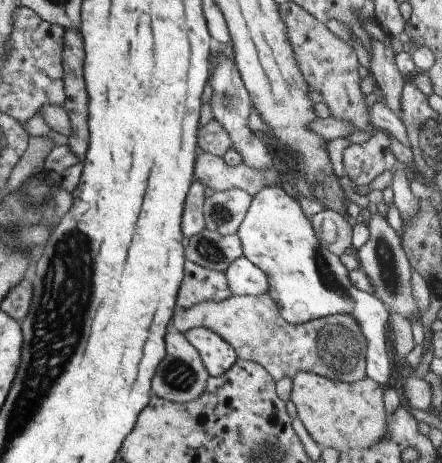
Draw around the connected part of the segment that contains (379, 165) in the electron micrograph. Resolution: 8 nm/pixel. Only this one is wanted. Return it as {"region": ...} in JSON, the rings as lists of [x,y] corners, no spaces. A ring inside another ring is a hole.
{"region":[[[382,130],[375,131],[367,142],[352,143],[342,150],[343,168],[357,185],[368,185],[377,174],[392,171],[396,163],[390,138]]]}

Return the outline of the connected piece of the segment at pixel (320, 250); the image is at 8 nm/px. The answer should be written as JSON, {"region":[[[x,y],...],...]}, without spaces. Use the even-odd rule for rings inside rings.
{"region":[[[265,185],[252,196],[249,208],[236,233],[242,248],[242,256],[266,274],[267,294],[275,301],[280,315],[287,322],[298,325],[335,313],[353,315],[366,340],[364,352],[366,376],[378,385],[387,384],[391,374],[391,362],[385,346],[385,322],[388,320],[388,310],[374,294],[360,291],[349,282],[348,272],[339,262],[339,257],[319,245],[319,241],[315,239],[311,223],[303,215],[299,203],[287,195],[280,185]]]}

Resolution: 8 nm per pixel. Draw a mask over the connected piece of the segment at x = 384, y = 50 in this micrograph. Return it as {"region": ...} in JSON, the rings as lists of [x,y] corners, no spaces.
{"region":[[[372,38],[370,67],[376,86],[381,89],[384,103],[400,117],[400,96],[404,85],[404,73],[396,66],[396,57],[391,49]]]}

